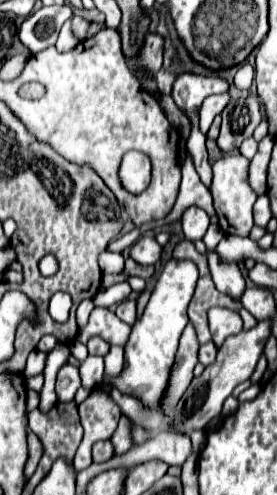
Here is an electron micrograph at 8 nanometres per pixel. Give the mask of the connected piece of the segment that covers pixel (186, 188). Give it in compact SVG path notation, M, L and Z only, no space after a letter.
M184 150L184 162L182 162L182 179L180 183L179 193L172 210L178 210L178 218L172 220L172 222L181 219L182 214L186 208L190 206L198 206L202 210L208 212L208 216L212 220L218 220L216 218L216 212L214 212L214 206L212 206L212 196L210 196L210 190L204 188L204 184L200 182L200 177L196 174L196 168L192 164L192 156L190 152Z

